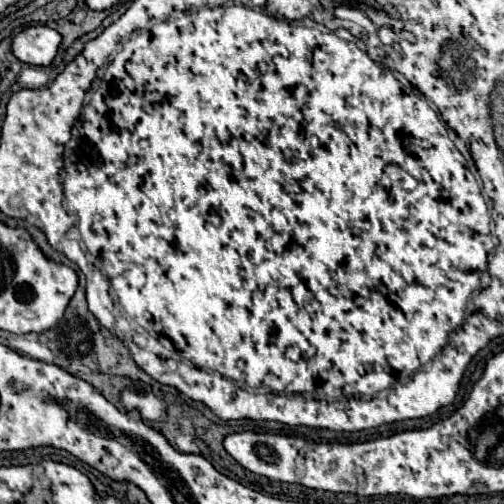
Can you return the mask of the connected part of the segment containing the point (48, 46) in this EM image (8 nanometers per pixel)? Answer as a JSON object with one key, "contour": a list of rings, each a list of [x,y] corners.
{"contour":[[[31,26],[13,38],[13,54],[27,64],[49,66],[61,44],[61,34],[49,26]]]}

